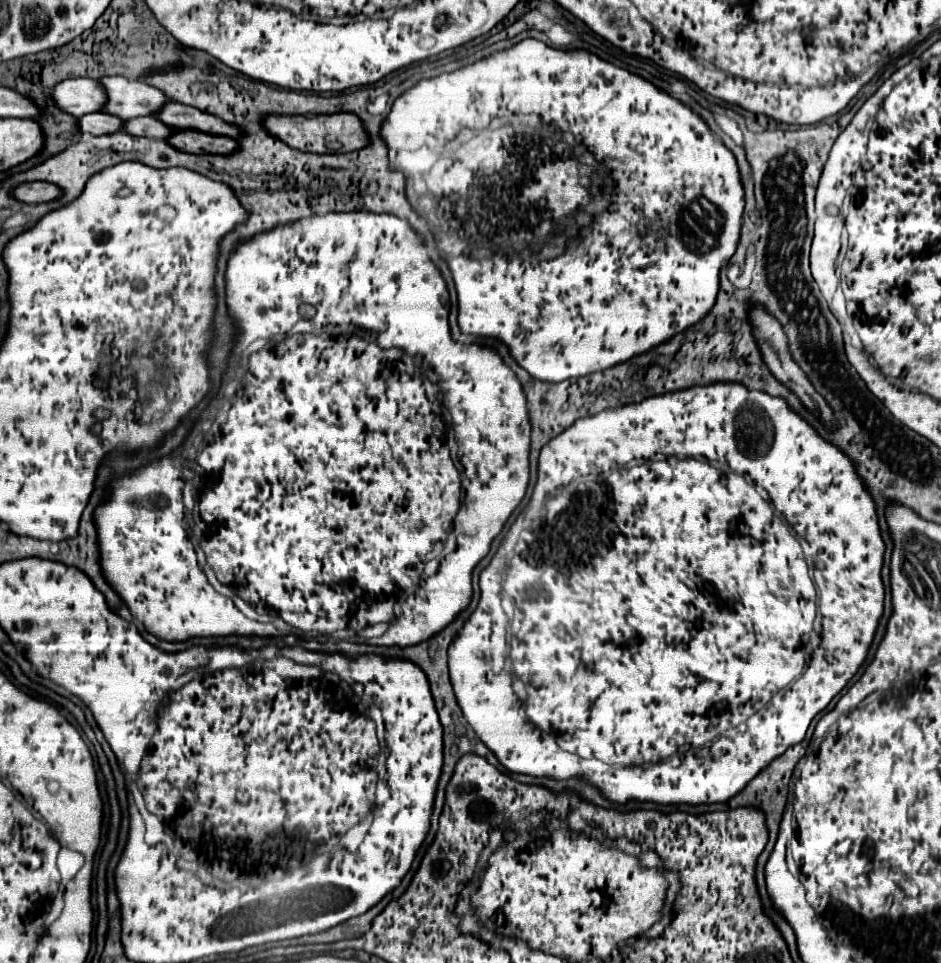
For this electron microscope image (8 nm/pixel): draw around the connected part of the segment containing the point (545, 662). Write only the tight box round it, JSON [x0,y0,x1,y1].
[450,384,886,806]

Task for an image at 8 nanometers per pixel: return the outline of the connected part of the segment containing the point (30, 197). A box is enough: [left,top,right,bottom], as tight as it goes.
[12,182,60,204]

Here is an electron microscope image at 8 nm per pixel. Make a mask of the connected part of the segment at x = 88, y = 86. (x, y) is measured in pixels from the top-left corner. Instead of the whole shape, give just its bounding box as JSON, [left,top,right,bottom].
[50,78,106,118]

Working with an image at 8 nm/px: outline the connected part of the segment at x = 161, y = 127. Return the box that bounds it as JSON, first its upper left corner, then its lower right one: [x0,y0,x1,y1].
[122,118,170,140]

